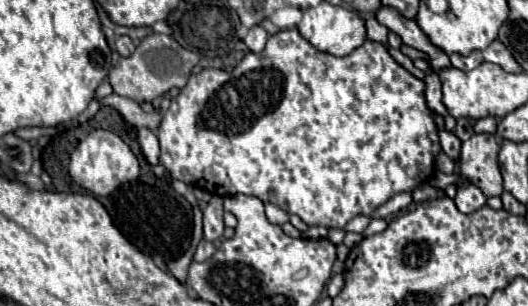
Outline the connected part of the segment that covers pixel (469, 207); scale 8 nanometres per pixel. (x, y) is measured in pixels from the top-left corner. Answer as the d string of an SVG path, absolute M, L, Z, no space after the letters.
M473 183L465 185L465 187L457 187L457 195L455 195L455 205L461 213L473 213L479 207L485 205L485 195L479 187L473 187Z

